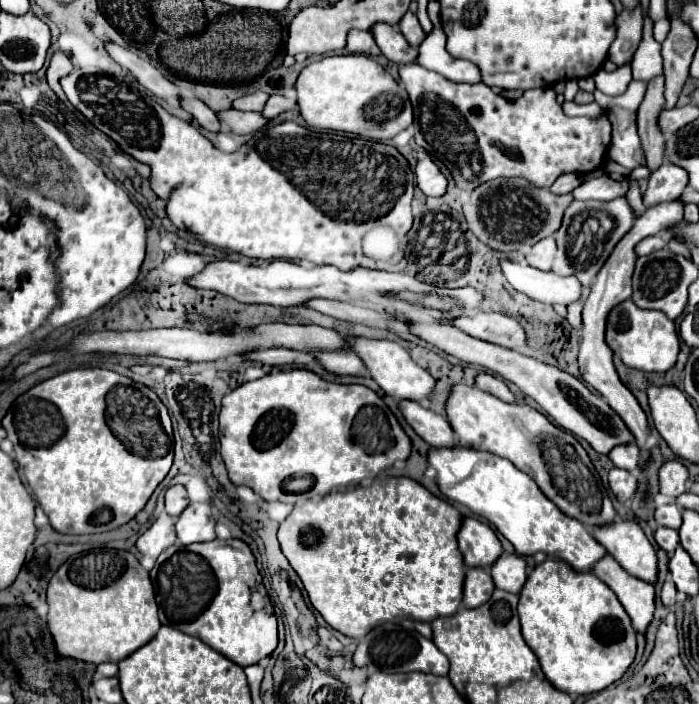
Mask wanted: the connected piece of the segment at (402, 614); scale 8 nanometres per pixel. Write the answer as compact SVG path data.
M377 478L367 488L357 486L327 494L319 502L295 506L279 526L279 542L285 558L299 574L313 608L331 628L361 640L371 628L383 622L405 618L433 622L459 610L465 580L465 566L457 546L459 528L461 514L419 482L411 478Z

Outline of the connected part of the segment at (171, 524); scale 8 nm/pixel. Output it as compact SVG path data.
M161 512L159 518L149 526L149 530L139 536L137 550L141 554L157 558L173 542L175 542L175 520L167 512Z

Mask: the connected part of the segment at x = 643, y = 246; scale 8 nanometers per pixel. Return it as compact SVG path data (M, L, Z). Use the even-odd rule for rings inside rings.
M649 236L647 240L643 240L643 242L639 242L637 244L637 254L639 256L647 256L647 254L651 254L651 252L655 252L655 250L661 250L661 248L665 248L665 244L667 244L669 240L665 240L663 236Z

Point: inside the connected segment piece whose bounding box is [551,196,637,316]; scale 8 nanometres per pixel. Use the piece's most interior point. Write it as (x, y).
(590, 230)

